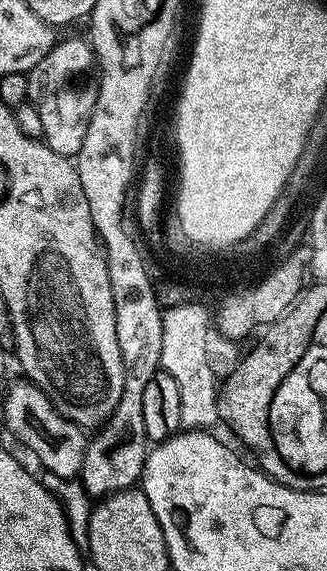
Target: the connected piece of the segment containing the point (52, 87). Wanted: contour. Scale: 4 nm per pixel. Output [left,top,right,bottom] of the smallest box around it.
[28,37,98,159]

